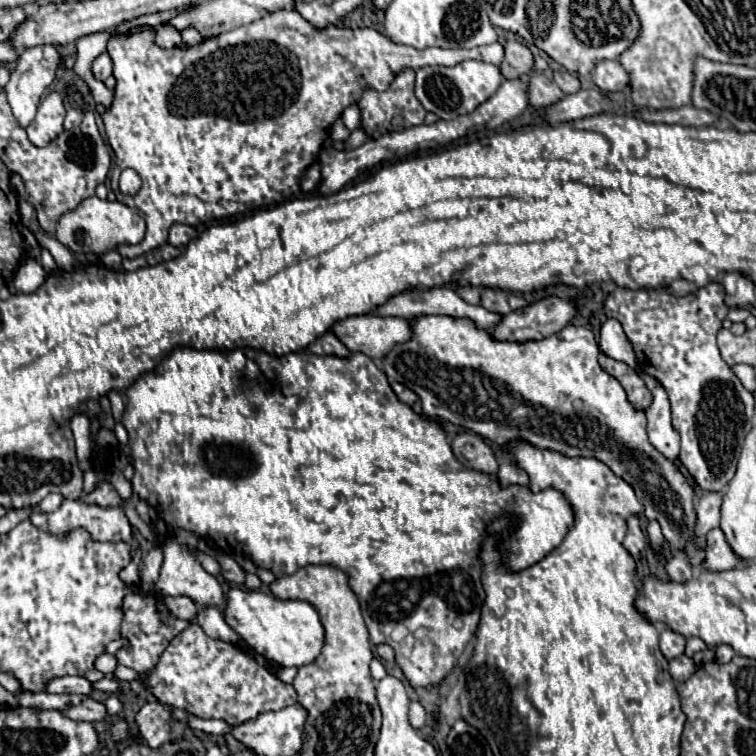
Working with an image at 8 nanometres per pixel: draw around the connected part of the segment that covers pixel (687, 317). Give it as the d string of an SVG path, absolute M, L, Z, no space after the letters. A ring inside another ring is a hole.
M709 284L697 290L695 294L687 294L683 298L671 296L665 290L615 288L605 300L605 314L621 322L629 342L633 344L641 370L657 378L667 390L673 412L673 428L681 436L679 462L687 468L695 484L705 492L725 492L729 480L735 476L739 452L743 448L747 432L753 426L753 412L755 412L753 394L741 386L739 378L723 362L717 348L717 332L721 330L723 320L729 314L729 308L725 306L723 298L725 298L723 286Z

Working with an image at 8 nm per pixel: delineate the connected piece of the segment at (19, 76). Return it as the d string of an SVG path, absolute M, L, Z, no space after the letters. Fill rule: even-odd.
M51 44L25 48L21 52L21 56L17 60L17 68L11 72L11 80L5 86L5 94L7 94L7 100L9 100L9 104L13 108L15 118L19 120L19 124L23 128L27 128L29 122L35 118L35 112L37 112L37 106L41 102L41 96L43 96L45 88L55 80L55 72L57 72L59 60L61 60L61 56L55 50L55 46L51 46Z

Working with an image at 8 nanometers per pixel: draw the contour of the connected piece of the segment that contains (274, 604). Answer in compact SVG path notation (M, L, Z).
M231 588L227 594L227 610L225 610L227 624L261 656L265 656L269 662L275 662L279 666L307 666L315 662L315 658L321 654L325 644L325 630L319 618L319 612L315 606L311 606L305 600L281 600L273 594L265 594L259 590L243 592L239 588Z

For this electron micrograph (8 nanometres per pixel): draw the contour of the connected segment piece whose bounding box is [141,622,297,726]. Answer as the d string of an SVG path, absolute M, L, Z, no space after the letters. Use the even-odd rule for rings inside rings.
M191 622L183 634L175 636L155 668L141 676L161 704L183 708L199 718L223 720L229 726L237 726L261 712L281 710L297 702L297 692L291 684L281 682L273 672L259 666L253 656L245 654L235 644L209 638L195 622Z

